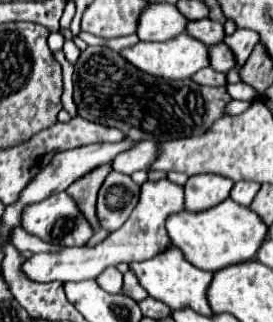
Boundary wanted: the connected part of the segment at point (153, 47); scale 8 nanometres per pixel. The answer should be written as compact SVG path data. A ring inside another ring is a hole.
M181 33L181 35L177 35L177 37L169 39L169 41L163 41L163 43L139 41L137 45L123 49L121 55L131 65L135 65L137 69L141 69L141 71L145 71L149 75L155 75L155 77L163 77L163 79L187 79L195 71L199 71L199 69L209 65L207 47L201 41L197 41L191 35L187 35L187 33Z

